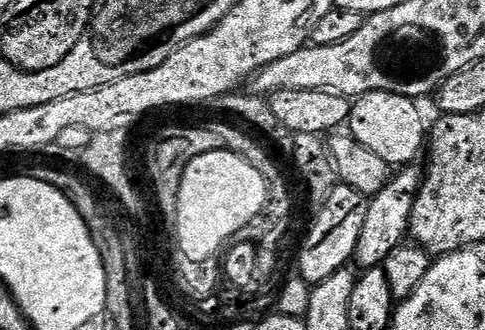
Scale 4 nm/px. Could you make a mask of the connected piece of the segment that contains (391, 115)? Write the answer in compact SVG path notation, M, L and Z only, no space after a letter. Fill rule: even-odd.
M370 92L358 97L351 105L349 134L365 150L373 150L373 154L385 158L392 166L407 166L412 163L415 155L422 153L425 148L425 124L423 116L414 99L392 92Z

